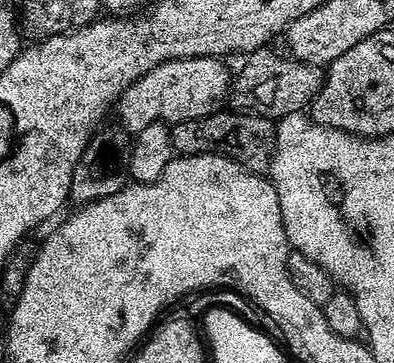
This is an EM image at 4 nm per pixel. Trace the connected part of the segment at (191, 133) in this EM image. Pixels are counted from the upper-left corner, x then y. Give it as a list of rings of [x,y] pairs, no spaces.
[[[214,110],[207,116],[180,120],[178,124],[172,125],[171,142],[173,143],[174,153],[183,156],[198,156],[199,154],[207,154],[209,152],[212,156],[225,156],[229,160],[234,160],[235,163],[249,169],[250,172],[258,174],[268,173],[269,163],[272,162],[273,156],[275,157],[277,146],[277,129],[274,121],[268,116],[258,116],[256,112],[248,110],[221,111]]]

